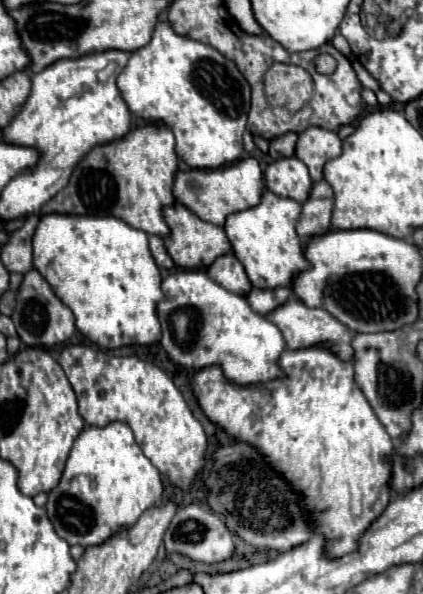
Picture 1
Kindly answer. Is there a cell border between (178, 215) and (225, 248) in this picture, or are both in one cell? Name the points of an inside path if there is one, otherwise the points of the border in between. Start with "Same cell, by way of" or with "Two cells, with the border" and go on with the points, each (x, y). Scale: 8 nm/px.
Same cell, by way of (216, 237)

